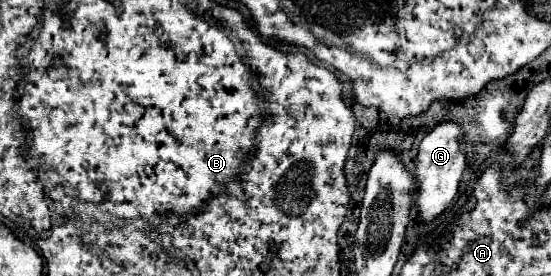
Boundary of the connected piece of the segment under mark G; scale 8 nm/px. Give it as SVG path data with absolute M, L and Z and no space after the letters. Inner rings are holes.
M440 121L422 139L416 163L416 181L418 181L416 205L422 221L432 221L436 215L440 215L458 193L458 185L466 169L466 151L462 151L462 143L464 143L462 127L454 121Z

